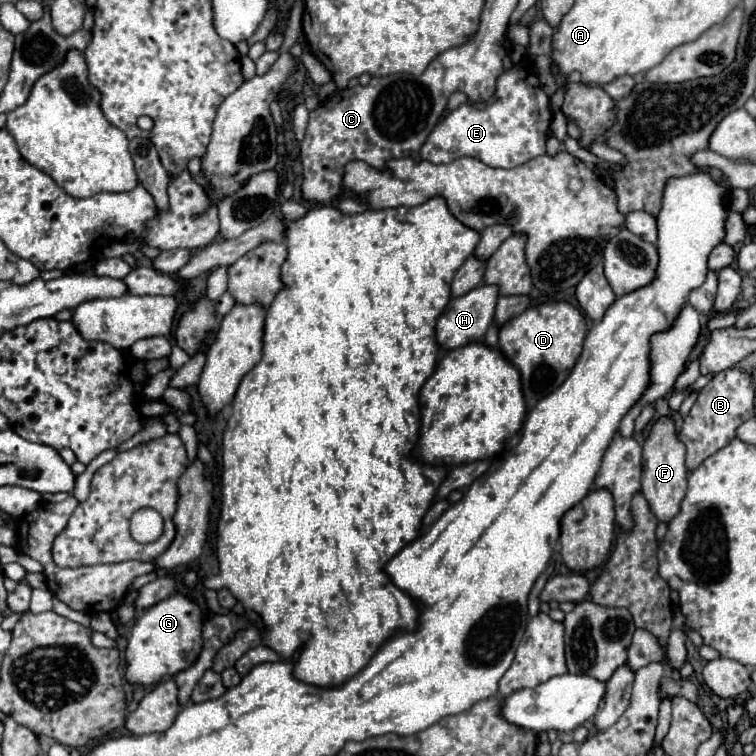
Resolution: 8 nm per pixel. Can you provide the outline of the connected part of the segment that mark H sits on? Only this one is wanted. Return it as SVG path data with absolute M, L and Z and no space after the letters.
M479 284L477 288L469 290L463 296L451 298L447 308L437 320L437 342L443 348L459 348L467 342L483 340L489 324L493 322L495 316L495 306L497 306L497 296L499 296L499 286L495 284Z

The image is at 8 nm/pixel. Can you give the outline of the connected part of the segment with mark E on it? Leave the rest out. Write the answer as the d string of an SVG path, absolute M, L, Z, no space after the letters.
M529 62L503 72L497 80L497 102L485 110L461 104L435 126L421 148L421 158L433 164L453 162L461 156L473 156L493 168L515 168L527 160L545 154L547 130L553 120L549 96L541 90L539 78Z

